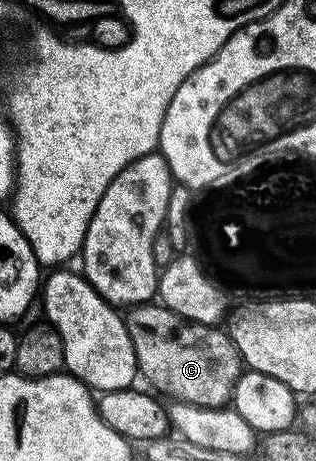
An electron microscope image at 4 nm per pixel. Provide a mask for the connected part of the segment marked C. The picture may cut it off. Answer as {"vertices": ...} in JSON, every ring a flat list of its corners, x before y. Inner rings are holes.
{"vertices":[[154,300,129,307,124,321,132,340,138,374,146,377,155,391,167,394,167,399,197,406,222,408,233,399,244,363,225,329,189,322]]}

